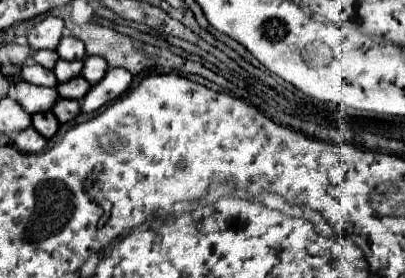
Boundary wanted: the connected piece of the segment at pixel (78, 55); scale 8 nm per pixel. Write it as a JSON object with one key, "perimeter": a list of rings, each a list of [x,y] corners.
{"perimeter":[[[63,37],[57,47],[57,53],[61,59],[67,59],[67,61],[75,61],[75,59],[83,61],[85,59],[85,45],[77,37]]]}

